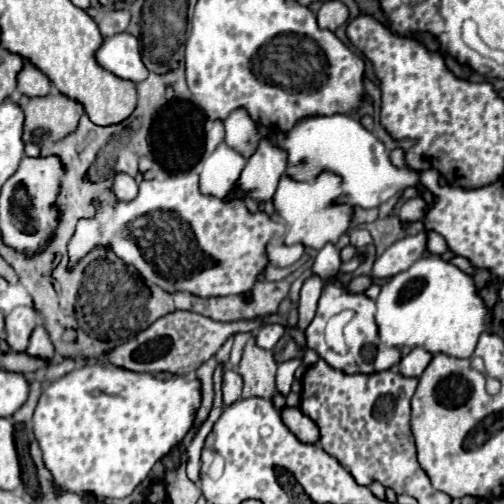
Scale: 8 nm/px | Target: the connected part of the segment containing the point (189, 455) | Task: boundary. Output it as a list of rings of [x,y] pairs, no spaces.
[[[218,366],[218,368],[215,369],[213,382],[214,402],[210,414],[208,414],[206,420],[201,425],[195,438],[188,438],[187,435],[182,442],[187,476],[196,483],[200,479],[201,452],[204,447],[206,436],[208,436],[210,430],[212,430],[212,426],[214,426],[216,420],[218,420],[220,414],[222,414],[222,366]]]

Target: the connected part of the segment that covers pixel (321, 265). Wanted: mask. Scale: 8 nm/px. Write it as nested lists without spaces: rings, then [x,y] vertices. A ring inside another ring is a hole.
[[[344,234],[336,244],[326,244],[318,256],[314,258],[314,264],[312,264],[312,272],[316,276],[320,276],[322,280],[332,280],[338,270],[340,270],[340,250],[348,244],[348,236]]]

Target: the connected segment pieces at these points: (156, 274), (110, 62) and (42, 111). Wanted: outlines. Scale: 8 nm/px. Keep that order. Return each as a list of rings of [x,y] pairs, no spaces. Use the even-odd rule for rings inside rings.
[[[197,165],[190,170],[169,173],[164,180],[142,180],[138,196],[130,202],[118,200],[116,204],[110,204],[104,200],[92,200],[92,206],[96,210],[94,216],[80,218],[74,236],[68,242],[68,268],[74,268],[90,250],[106,246],[128,266],[134,266],[146,282],[156,284],[168,294],[188,292],[200,298],[212,298],[248,292],[258,280],[258,274],[262,274],[268,266],[268,240],[272,240],[276,228],[282,228],[282,234],[286,230],[282,224],[270,220],[266,212],[250,212],[242,198],[222,200],[216,196],[202,194],[199,188],[199,173],[200,166]]]
[[[128,32],[104,38],[102,46],[96,50],[96,62],[122,80],[142,82],[148,76],[140,58],[140,44]]]
[[[52,92],[48,96],[20,96],[18,98],[26,122],[24,122],[24,142],[56,142],[66,138],[76,130],[76,124],[80,122],[80,116],[84,114],[84,108],[80,102],[60,94]]]

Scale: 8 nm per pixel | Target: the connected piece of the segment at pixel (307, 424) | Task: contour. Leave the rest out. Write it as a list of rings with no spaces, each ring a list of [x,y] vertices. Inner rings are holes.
[[[284,408],[282,410],[282,420],[288,426],[288,430],[304,444],[316,444],[320,438],[320,432],[316,424],[308,416],[300,412],[300,408]]]

